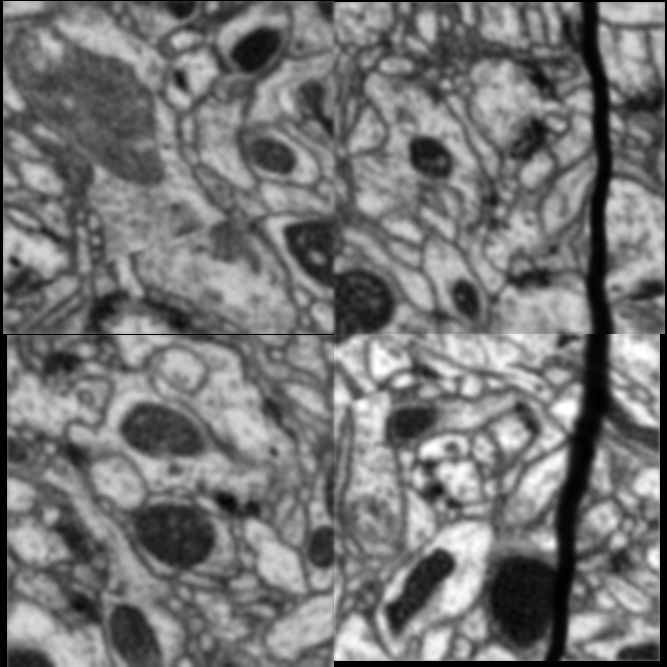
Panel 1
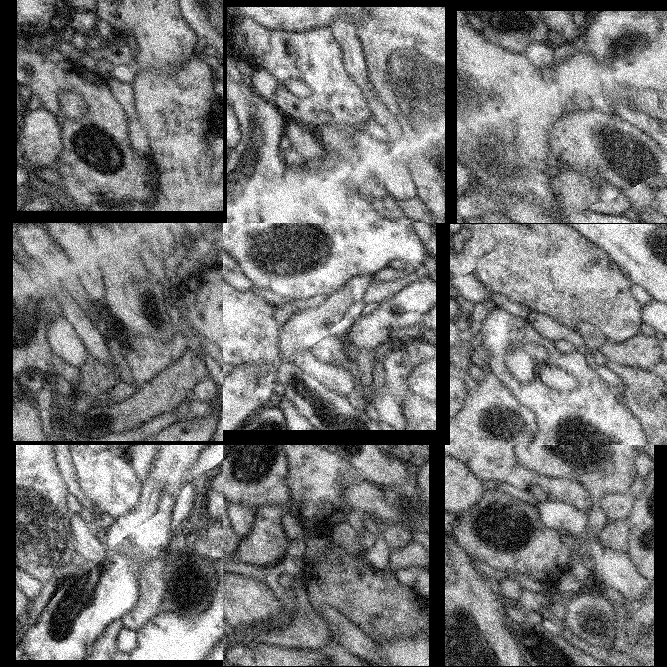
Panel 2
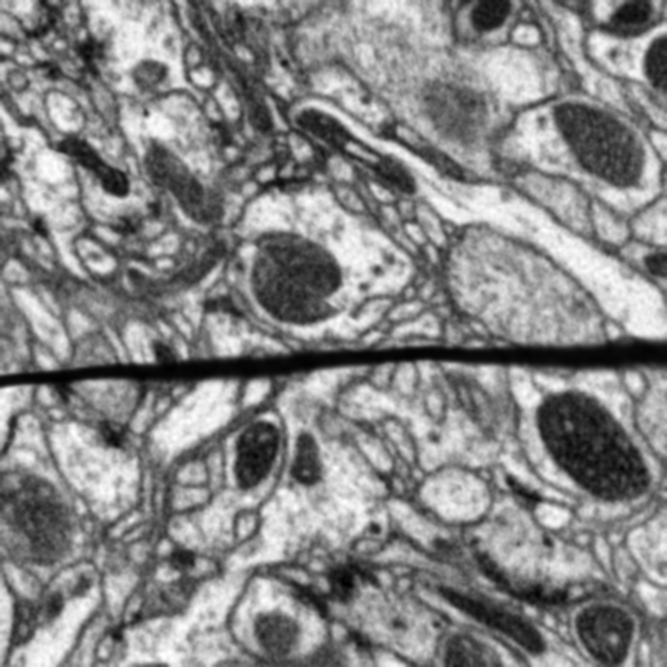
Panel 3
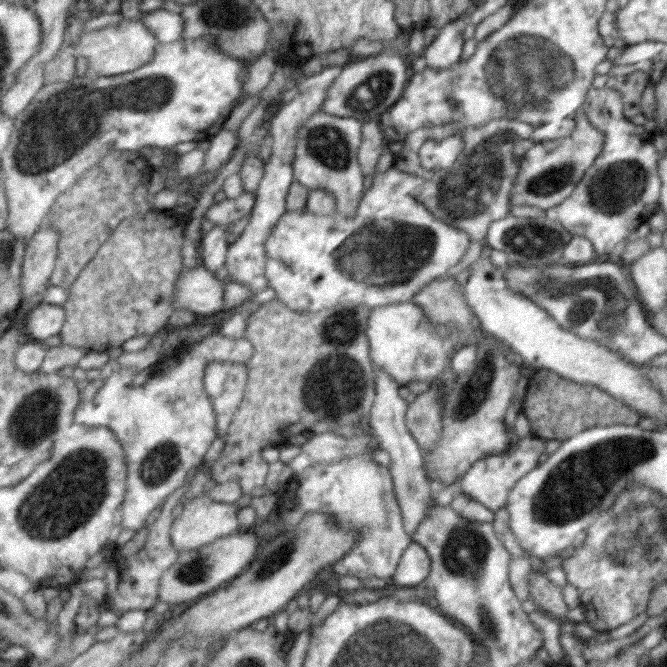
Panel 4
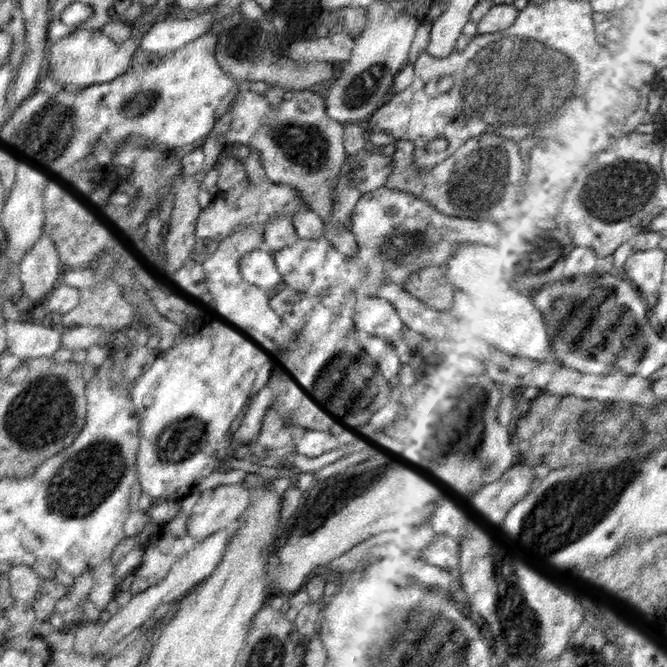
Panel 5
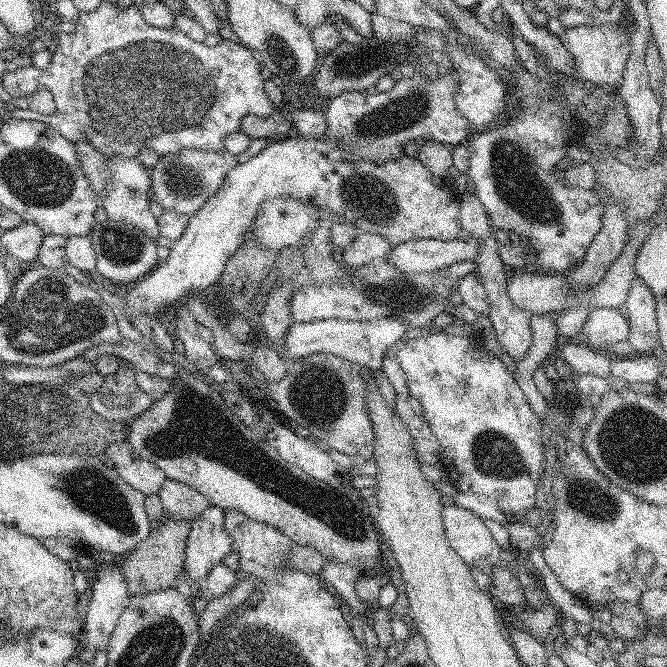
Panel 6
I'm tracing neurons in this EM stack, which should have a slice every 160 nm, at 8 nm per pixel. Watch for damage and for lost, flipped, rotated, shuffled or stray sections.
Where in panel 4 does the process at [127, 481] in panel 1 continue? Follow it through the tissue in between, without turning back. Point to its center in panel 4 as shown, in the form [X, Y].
[201, 521]

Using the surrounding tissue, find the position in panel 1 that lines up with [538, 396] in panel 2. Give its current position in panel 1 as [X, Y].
[192, 400]

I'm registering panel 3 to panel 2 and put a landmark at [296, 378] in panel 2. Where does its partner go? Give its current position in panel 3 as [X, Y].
[298, 381]

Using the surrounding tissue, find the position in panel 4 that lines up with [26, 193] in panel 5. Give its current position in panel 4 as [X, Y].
[21, 210]

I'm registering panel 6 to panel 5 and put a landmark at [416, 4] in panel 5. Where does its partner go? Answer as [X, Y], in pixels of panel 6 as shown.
[250, 7]

